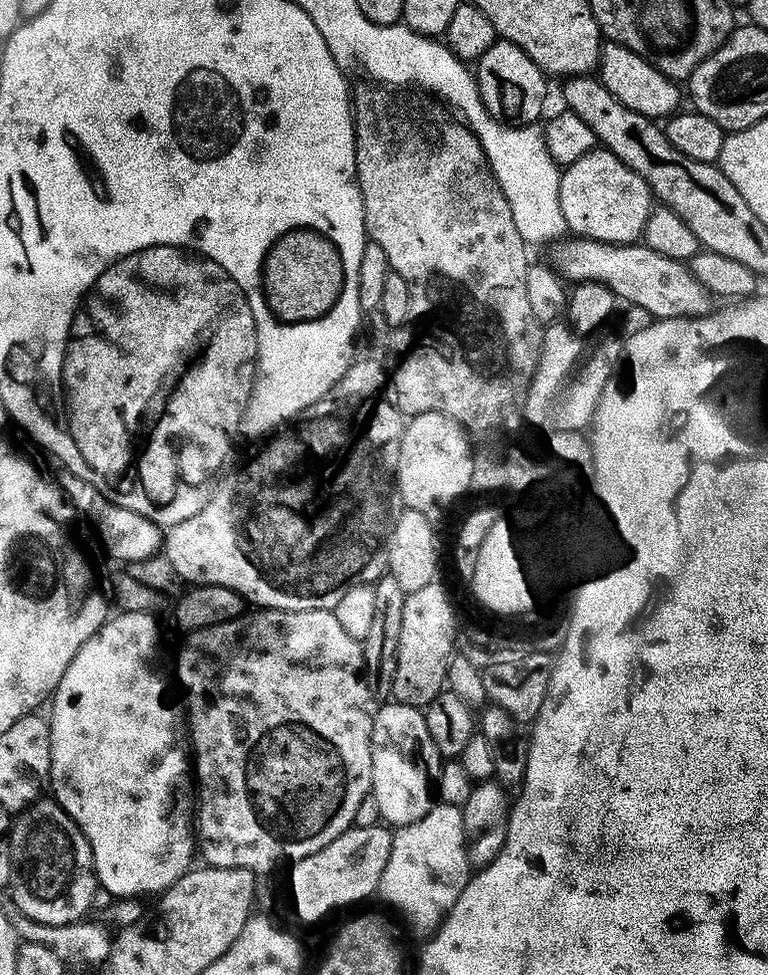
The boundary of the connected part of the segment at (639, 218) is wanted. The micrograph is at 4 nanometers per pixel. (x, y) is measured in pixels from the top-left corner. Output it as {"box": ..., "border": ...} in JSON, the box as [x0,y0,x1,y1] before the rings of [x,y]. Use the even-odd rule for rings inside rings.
{"box":[558,146,654,244],"border":[[[603,146],[582,154],[578,162],[561,171],[558,202],[569,233],[607,244],[637,243],[654,207],[654,197],[646,182]]]}

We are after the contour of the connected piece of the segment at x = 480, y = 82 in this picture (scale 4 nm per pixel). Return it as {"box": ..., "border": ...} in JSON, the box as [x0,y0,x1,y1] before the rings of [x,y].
{"box":[474,39,548,126],"border":[[[497,39],[496,43],[475,61],[474,75],[482,106],[501,124],[532,126],[537,123],[548,92],[546,74],[516,44]]]}

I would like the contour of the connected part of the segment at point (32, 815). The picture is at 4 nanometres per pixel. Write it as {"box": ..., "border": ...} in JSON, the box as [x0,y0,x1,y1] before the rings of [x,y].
{"box":[6,803,102,924],"border":[[[40,803],[24,810],[29,812],[21,811],[6,833],[10,845],[6,890],[19,908],[36,920],[55,924],[76,922],[88,907],[87,912],[96,904],[96,887],[102,881],[100,861],[83,826],[78,826],[58,805]]]}

